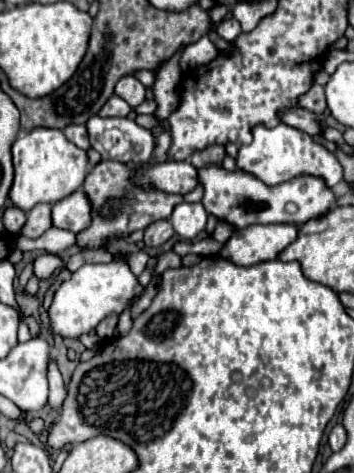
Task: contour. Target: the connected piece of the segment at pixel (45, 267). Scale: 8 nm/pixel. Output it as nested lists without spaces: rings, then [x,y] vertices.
[[[44,253],[41,257],[37,257],[33,262],[33,275],[41,281],[41,279],[49,279],[53,273],[61,271],[65,267],[65,261],[57,255]]]

